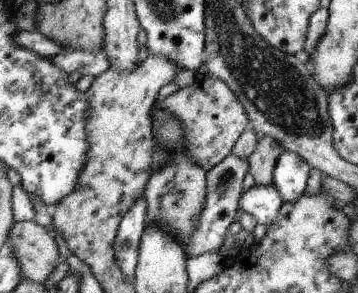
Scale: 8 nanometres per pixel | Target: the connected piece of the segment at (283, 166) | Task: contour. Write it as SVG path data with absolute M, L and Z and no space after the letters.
M284 151L273 170L272 184L286 202L296 202L306 192L311 166L299 154Z

